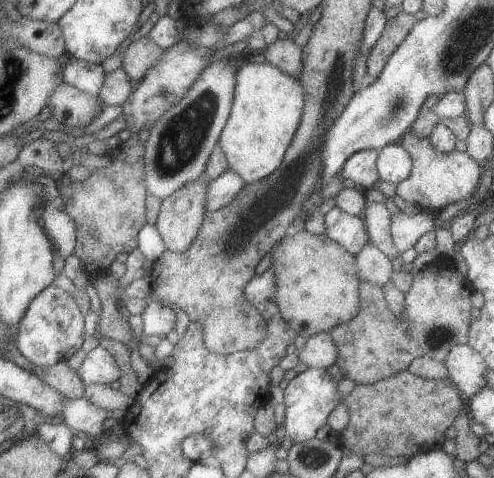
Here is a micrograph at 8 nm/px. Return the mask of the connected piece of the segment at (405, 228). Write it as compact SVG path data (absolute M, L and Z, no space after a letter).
M422 210L414 216L408 216L401 211L392 215L389 234L392 245L398 254L413 247L423 233L431 232L435 227L434 219L423 213Z

